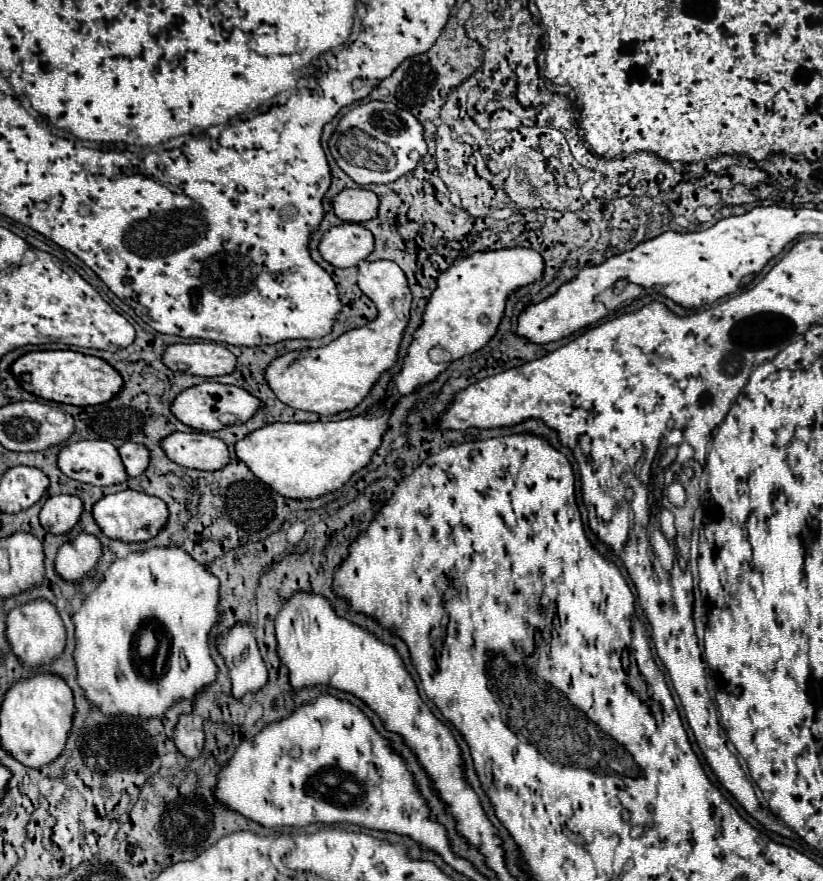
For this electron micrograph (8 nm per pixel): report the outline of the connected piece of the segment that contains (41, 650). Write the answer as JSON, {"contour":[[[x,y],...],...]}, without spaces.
{"contour":[[[36,599],[12,609],[6,621],[6,637],[8,637],[8,643],[12,645],[14,655],[20,659],[20,663],[30,667],[52,663],[62,655],[66,647],[66,627],[56,607],[46,599]]]}

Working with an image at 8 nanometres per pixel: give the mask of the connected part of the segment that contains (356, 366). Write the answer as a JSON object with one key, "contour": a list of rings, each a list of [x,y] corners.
{"contour":[[[362,261],[358,265],[358,287],[376,303],[378,317],[362,329],[352,329],[350,335],[340,335],[326,347],[286,353],[272,361],[266,369],[266,381],[282,403],[330,417],[354,409],[370,393],[378,377],[396,365],[412,303],[404,271],[394,261]]]}

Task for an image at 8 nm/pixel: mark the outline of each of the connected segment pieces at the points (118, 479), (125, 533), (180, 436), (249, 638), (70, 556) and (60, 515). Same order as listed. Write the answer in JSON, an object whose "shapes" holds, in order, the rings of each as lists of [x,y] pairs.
{"shapes":[[[[78,441],[58,453],[58,467],[68,477],[90,485],[116,485],[128,479],[118,449],[108,441]]],[[[120,491],[120,493],[114,493],[114,495],[106,495],[94,505],[92,513],[94,513],[96,523],[104,531],[104,535],[108,535],[110,539],[124,541],[124,543],[150,541],[152,537],[156,537],[162,531],[162,527],[168,521],[166,503],[158,497],[138,493],[138,491]]],[[[172,433],[162,441],[162,449],[168,459],[202,471],[218,471],[230,461],[230,451],[226,443],[208,433]]],[[[240,623],[222,635],[218,639],[218,651],[230,669],[232,695],[236,699],[242,699],[246,693],[258,693],[266,685],[268,669],[250,625]]],[[[80,533],[74,541],[64,543],[58,549],[56,571],[66,581],[80,581],[96,567],[102,557],[102,543],[88,533]]],[[[58,495],[58,497],[50,497],[40,513],[40,523],[46,531],[60,535],[60,533],[68,533],[82,515],[84,507],[80,497],[76,495]]]]}

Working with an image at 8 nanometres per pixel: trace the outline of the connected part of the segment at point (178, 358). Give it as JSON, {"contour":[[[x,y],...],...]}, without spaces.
{"contour":[[[200,341],[188,345],[170,345],[164,353],[164,363],[180,371],[180,363],[186,365],[184,369],[188,375],[202,375],[202,377],[216,377],[228,375],[236,369],[236,355],[232,355],[224,345]]]}

